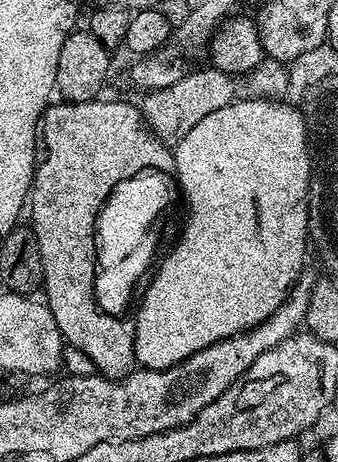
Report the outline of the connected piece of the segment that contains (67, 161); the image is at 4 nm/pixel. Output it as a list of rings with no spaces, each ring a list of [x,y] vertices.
[[[95,99],[92,101],[71,101],[69,103],[51,104],[43,113],[40,122],[40,145],[44,152],[41,154],[40,160],[34,166],[34,184],[30,186],[30,196],[28,198],[28,217],[30,213],[29,224],[32,226],[35,241],[39,247],[39,255],[42,260],[42,279],[44,282],[44,304],[52,311],[52,315],[56,319],[56,327],[62,333],[63,342],[72,347],[79,348],[80,351],[88,357],[92,363],[95,364],[97,372],[101,376],[109,377],[111,379],[121,379],[135,368],[136,362],[134,359],[134,322],[127,319],[125,316],[114,316],[106,314],[97,305],[93,293],[93,279],[94,279],[94,224],[97,221],[98,212],[101,211],[103,203],[108,199],[109,193],[116,183],[120,183],[122,179],[128,179],[129,176],[135,175],[144,167],[159,168],[161,171],[174,173],[174,154],[171,146],[166,145],[163,141],[158,140],[152,130],[146,126],[145,121],[142,120],[142,110],[137,104],[129,105],[126,101],[102,101],[103,99]]]

